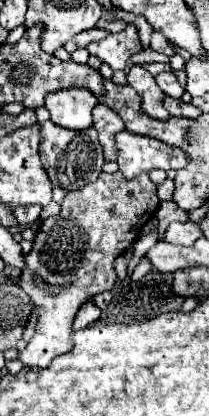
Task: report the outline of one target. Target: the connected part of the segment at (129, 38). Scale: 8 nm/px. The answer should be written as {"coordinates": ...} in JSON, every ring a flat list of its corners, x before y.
{"coordinates":[[128,24,118,34,108,34,104,40,88,44,88,52,98,56,112,70,124,70,128,58,140,50,142,46,140,46,138,30,132,24]]}

